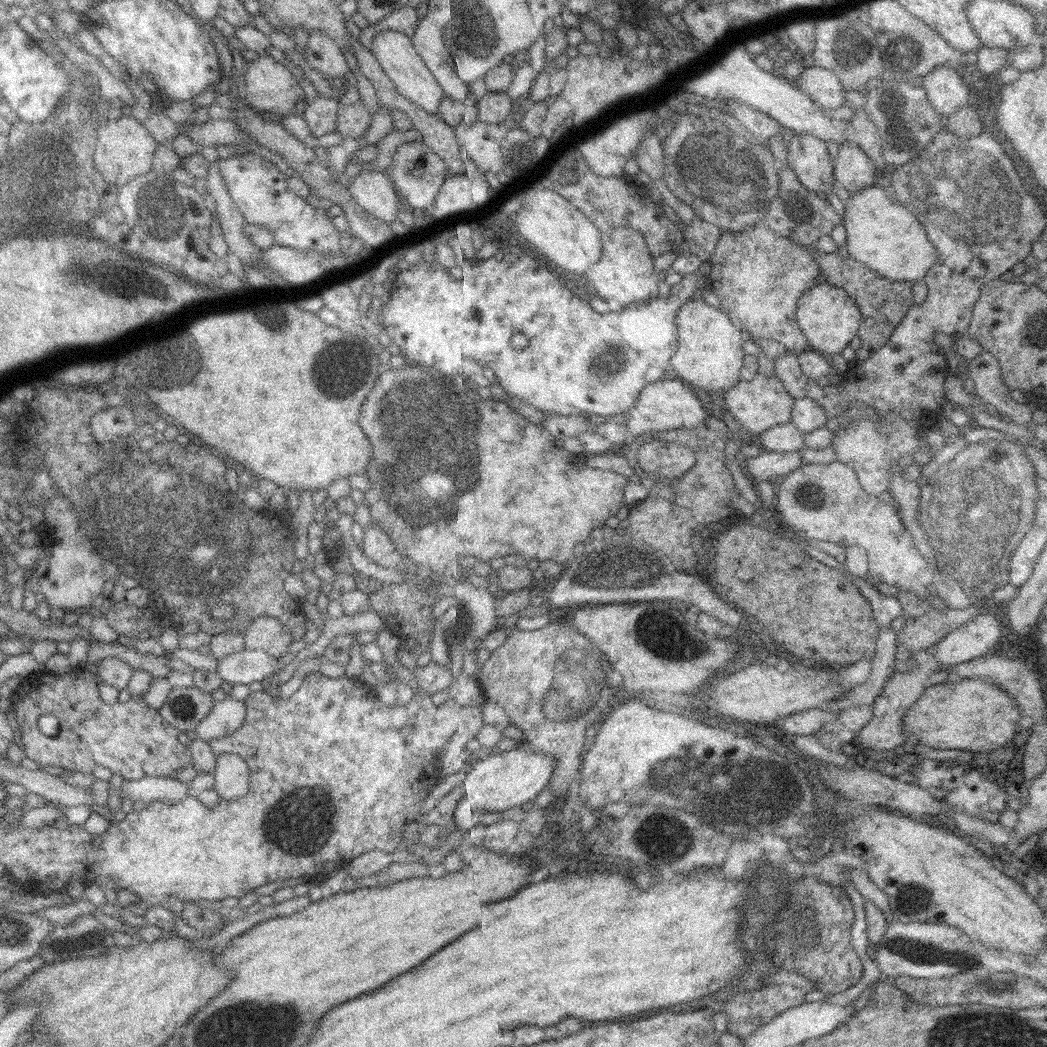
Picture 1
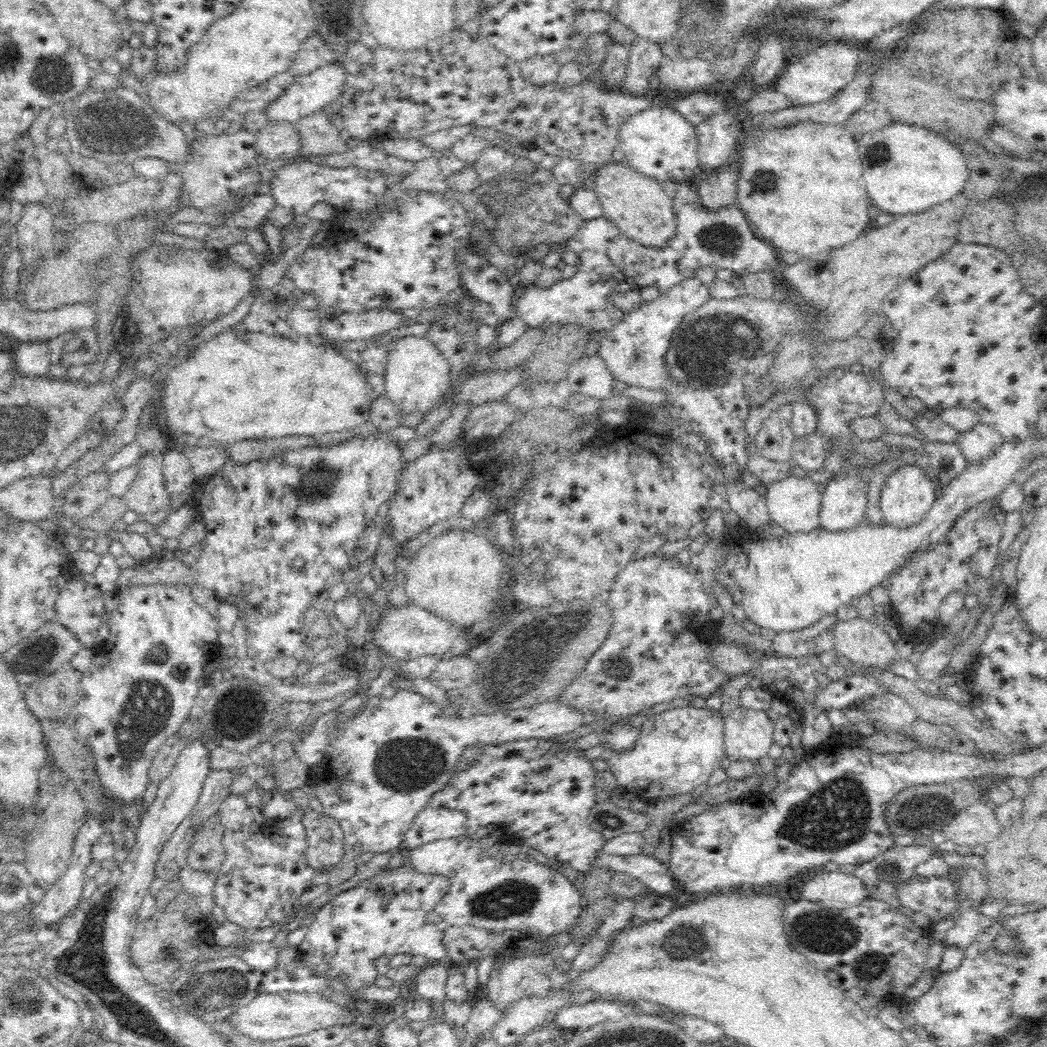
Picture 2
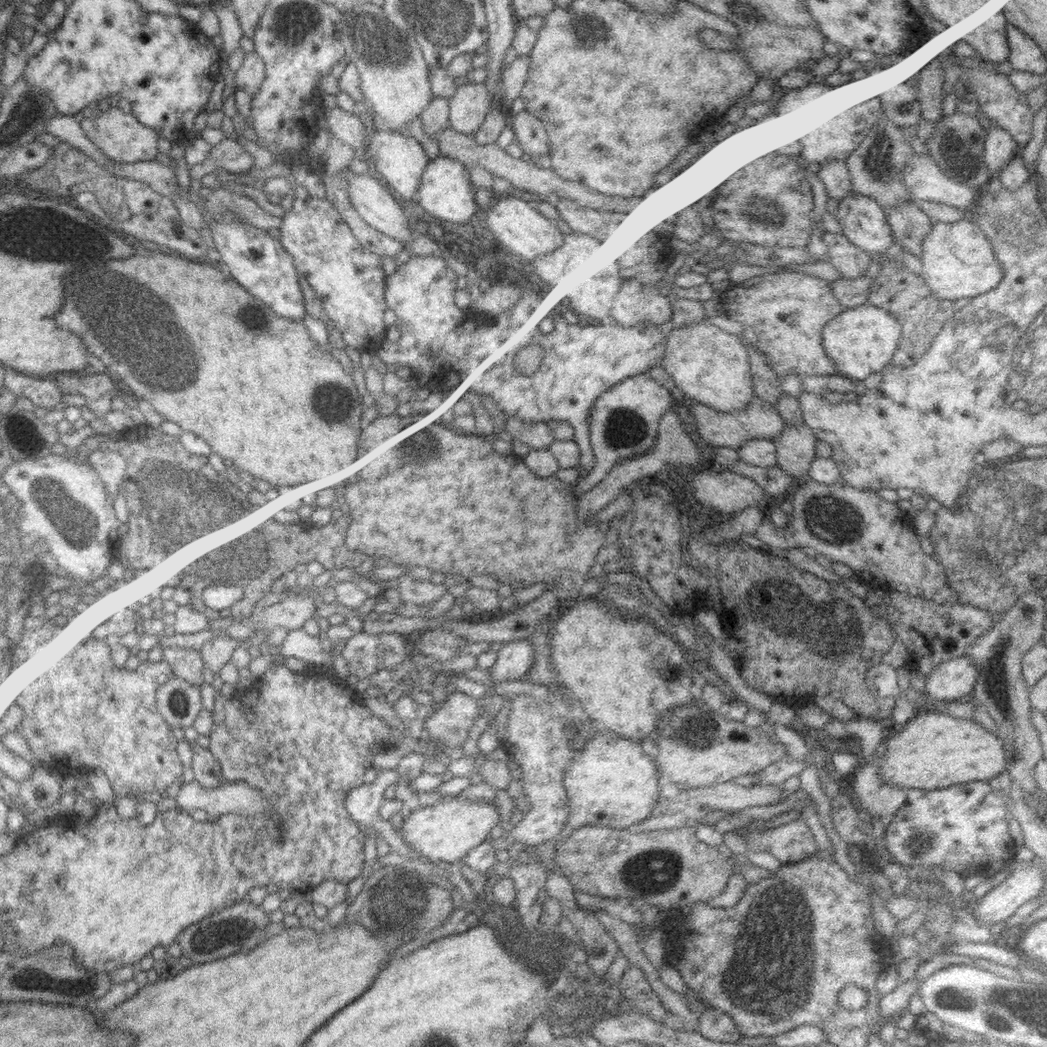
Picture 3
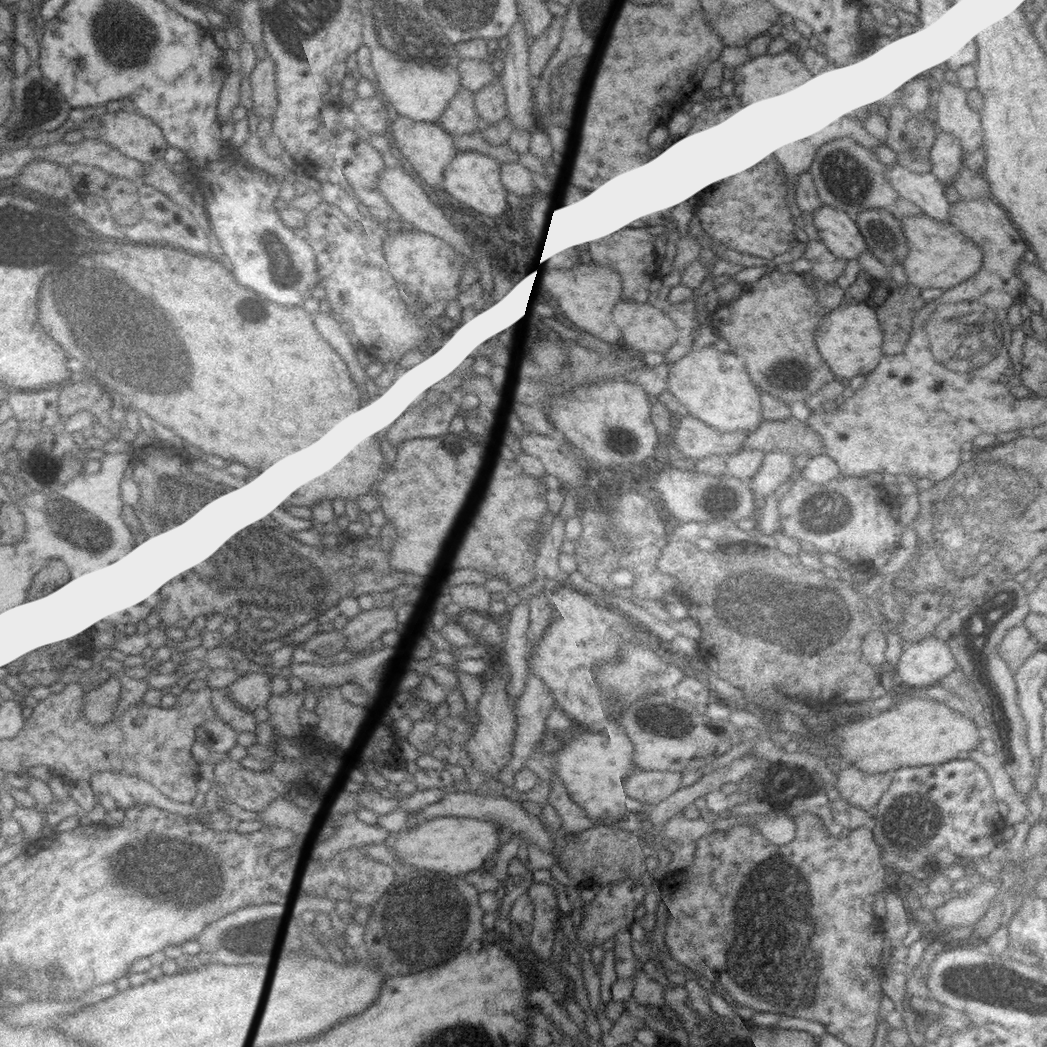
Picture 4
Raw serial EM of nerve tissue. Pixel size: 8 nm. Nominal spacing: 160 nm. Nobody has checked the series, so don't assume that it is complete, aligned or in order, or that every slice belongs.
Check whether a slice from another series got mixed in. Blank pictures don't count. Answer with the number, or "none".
2

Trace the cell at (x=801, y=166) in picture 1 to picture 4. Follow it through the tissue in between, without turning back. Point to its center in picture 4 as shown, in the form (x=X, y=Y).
(x=840, y=234)

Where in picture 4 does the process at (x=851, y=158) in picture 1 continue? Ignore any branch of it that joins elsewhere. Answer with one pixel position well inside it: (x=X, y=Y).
(x=886, y=240)

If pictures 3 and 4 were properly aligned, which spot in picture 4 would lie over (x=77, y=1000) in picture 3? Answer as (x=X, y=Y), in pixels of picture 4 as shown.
(x=81, y=988)

